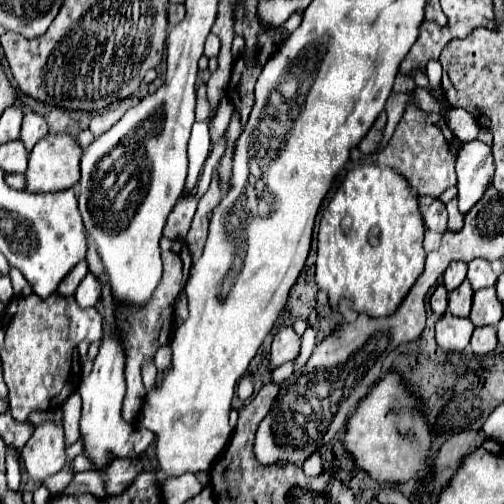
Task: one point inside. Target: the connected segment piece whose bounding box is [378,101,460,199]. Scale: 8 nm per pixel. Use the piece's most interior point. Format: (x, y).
(422, 149)

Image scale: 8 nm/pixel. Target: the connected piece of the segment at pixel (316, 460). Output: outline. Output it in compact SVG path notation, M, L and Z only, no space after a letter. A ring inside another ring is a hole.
M316 451L314 455L310 455L310 457L304 461L302 469L304 469L304 473L306 473L308 477L316 477L316 475L322 473L322 463L320 463L320 455L318 455L318 451Z

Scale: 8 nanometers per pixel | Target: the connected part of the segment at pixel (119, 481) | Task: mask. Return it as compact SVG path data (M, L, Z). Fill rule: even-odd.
M116 459L108 465L106 477L108 477L108 493L120 495L120 491L126 491L130 483L138 477L138 471L142 471L142 463L138 459Z

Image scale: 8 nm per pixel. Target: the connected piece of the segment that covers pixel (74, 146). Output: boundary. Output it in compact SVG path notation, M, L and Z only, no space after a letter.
M68 133L46 135L30 151L30 161L28 161L28 171L26 171L28 191L56 193L62 189L70 189L80 179L80 157L82 157L82 147L78 145L78 141L72 135L68 135Z

